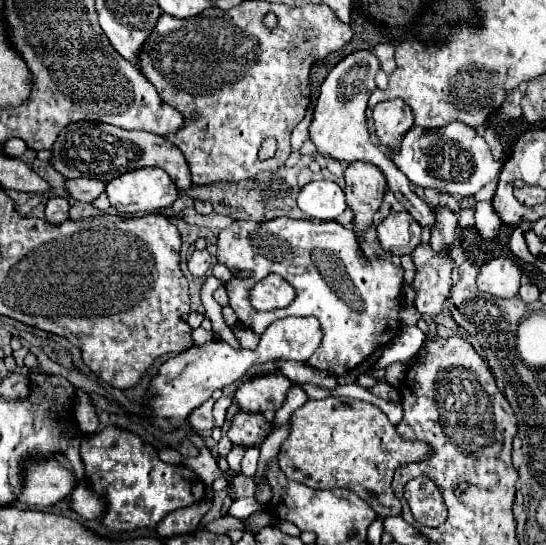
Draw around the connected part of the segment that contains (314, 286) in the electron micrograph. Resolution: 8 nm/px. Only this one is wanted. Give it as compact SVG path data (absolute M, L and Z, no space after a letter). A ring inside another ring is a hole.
M275 218L275 220L269 220L269 222L263 222L263 224L257 224L257 222L233 222L229 228L225 228L221 234L219 234L219 240L217 240L217 262L225 264L229 270L237 270L233 274L233 278L225 284L225 290L227 290L227 296L229 296L229 306L235 310L239 322L247 328L251 328L255 334L263 334L263 330L275 322L277 318L287 318L287 316L315 316L321 324L321 332L323 332L323 340L319 344L319 348L315 350L315 354L309 358L309 364L317 370L323 370L323 372L329 372L333 376L341 376L349 370L353 370L355 366L359 366L365 358L369 358L377 348L383 348L389 344L389 340L393 340L393 336L397 336L399 332L399 310L401 310L401 302L399 302L399 294L401 294L401 286L403 286L403 268L401 266L395 266L391 260L385 260L385 258L379 258L379 256L373 256L373 258L367 258L359 246L359 238L353 230L337 224L337 222L309 222L309 220L293 220L293 218ZM267 274L279 274L283 276L295 290L297 290L297 300L293 300L293 304L289 304L289 308L281 308L277 312L257 312L253 308L249 308L249 288L253 288L253 284L261 278L265 278Z

